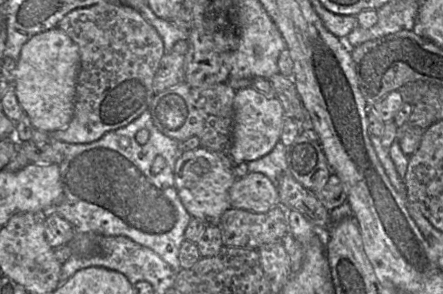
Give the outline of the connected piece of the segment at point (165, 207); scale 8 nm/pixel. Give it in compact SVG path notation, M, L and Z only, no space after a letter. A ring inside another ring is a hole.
M149 109L128 125L107 132L97 141L72 144L51 139L50 143L56 151L62 154L59 170L63 187L62 200L50 212L55 212L65 218L72 224L75 231L128 237L153 250L176 272L180 271L179 250L185 240L185 230L192 218L183 206L174 182L175 164L181 156L181 151L179 141L157 129ZM141 129L147 129L149 132L149 139L143 145L136 141L136 134ZM157 156L164 157L166 165L159 173L153 173L152 165Z

